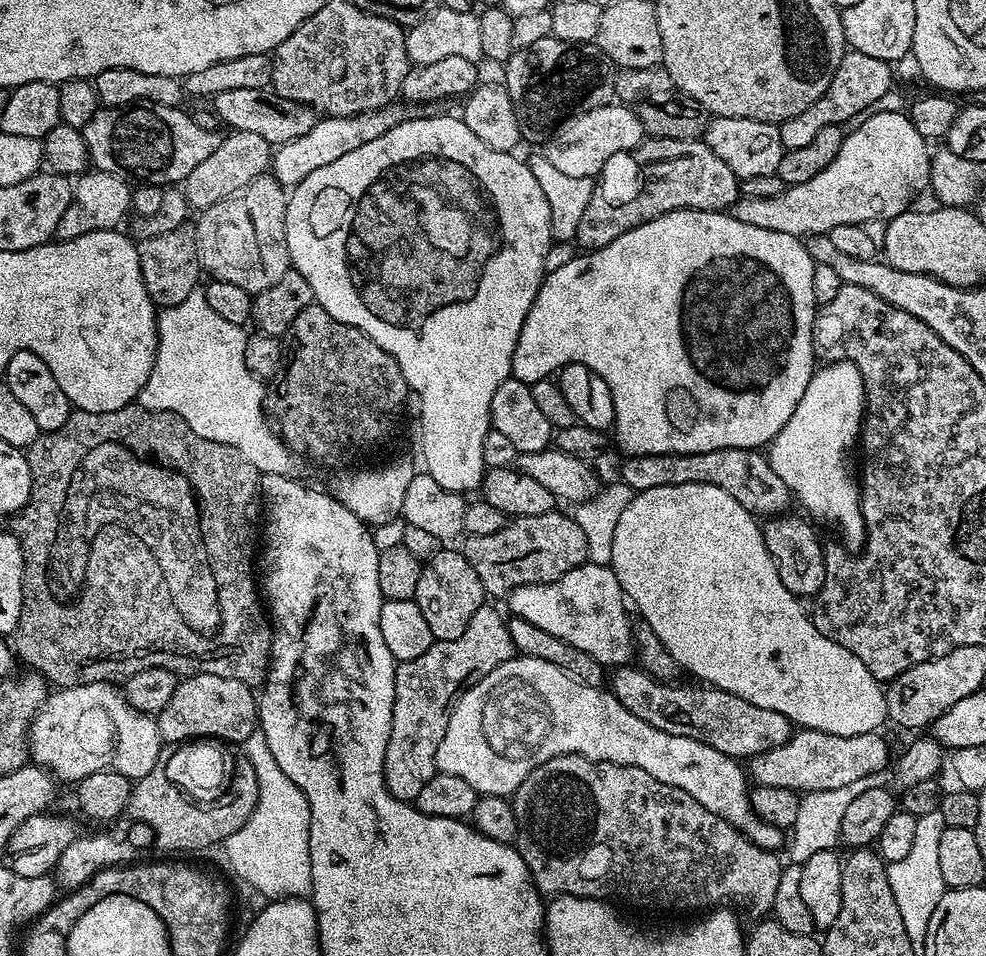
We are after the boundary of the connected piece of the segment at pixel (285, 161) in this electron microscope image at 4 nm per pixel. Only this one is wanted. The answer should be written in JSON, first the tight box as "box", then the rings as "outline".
{"box":[270,102,422,190],"outline":[[[393,102],[385,108],[373,108],[367,112],[358,112],[355,116],[324,116],[317,119],[307,134],[302,138],[294,138],[290,142],[279,145],[273,151],[270,161],[271,175],[286,190],[291,190],[306,178],[306,174],[314,174],[314,170],[322,170],[322,166],[330,166],[342,154],[350,154],[350,150],[358,150],[358,146],[366,146],[366,142],[374,142],[374,138],[382,138],[386,130],[398,126],[407,120],[416,120],[422,115],[421,105],[411,102]]]}

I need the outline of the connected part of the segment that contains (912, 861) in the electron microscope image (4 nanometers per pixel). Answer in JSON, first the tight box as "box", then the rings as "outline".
{"box":[888,810,946,934],"outline":[[[937,810],[930,814],[916,817],[914,826],[914,843],[906,858],[888,865],[890,890],[894,890],[894,902],[898,902],[898,910],[902,913],[902,922],[910,934],[922,934],[930,926],[930,914],[942,902],[946,885],[942,878],[942,869],[938,863],[938,838],[944,833],[942,814]]]}

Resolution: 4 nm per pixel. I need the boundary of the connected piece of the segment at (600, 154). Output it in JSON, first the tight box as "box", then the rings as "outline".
{"box":[542,102,646,178],"outline":[[[623,102],[603,104],[594,110],[579,112],[573,116],[561,119],[556,133],[548,140],[548,145],[542,148],[542,155],[562,170],[562,174],[570,174],[570,178],[599,177],[602,166],[606,166],[606,158],[623,152],[636,152],[639,144],[646,140],[642,122],[636,117],[635,111]]]}

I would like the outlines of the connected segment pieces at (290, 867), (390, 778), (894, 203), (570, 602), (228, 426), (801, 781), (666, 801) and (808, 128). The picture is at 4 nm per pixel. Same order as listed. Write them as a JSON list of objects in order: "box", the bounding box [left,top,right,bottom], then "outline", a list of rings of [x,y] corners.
[{"box":[222,734,311,898],"outline":[[[262,734],[243,741],[243,755],[258,774],[258,802],[242,830],[230,834],[222,848],[231,852],[239,875],[269,898],[304,898],[311,893],[310,806],[306,794],[282,774]]]},{"box":[384,606,517,802],"outline":[[[491,606],[474,610],[470,626],[466,626],[461,636],[435,641],[422,658],[397,663],[390,742],[386,746],[384,759],[384,785],[394,798],[409,802],[418,798],[422,786],[426,786],[426,782],[430,782],[430,778],[437,773],[438,742],[442,742],[442,734],[446,734],[446,722],[457,698],[471,684],[486,678],[490,670],[517,655],[508,620],[501,612]]]},{"box":[730,111,933,238],"outline":[[[903,111],[894,113],[878,113],[862,122],[857,129],[845,135],[842,150],[834,154],[834,162],[822,170],[822,174],[814,174],[810,182],[790,184],[782,194],[774,194],[770,198],[754,198],[741,195],[734,201],[730,214],[738,218],[738,222],[746,222],[746,226],[759,226],[761,230],[778,230],[778,234],[790,234],[807,238],[830,234],[834,226],[850,226],[865,224],[867,220],[890,221],[898,214],[909,211],[920,191],[929,187],[932,178],[933,153],[928,152],[929,141],[914,128],[908,114]]]},{"box":[506,562,634,666],"outline":[[[586,562],[582,566],[570,570],[570,574],[562,574],[562,578],[558,578],[554,582],[523,584],[508,593],[506,603],[509,608],[507,611],[512,616],[525,619],[547,634],[569,643],[575,649],[585,651],[603,666],[624,666],[633,659],[634,624],[628,621],[629,605],[626,603],[624,591],[614,570],[607,564]]]},{"box":[138,290,305,480],"outline":[[[200,290],[186,294],[186,298],[182,298],[182,302],[178,302],[178,306],[170,306],[163,309],[156,318],[158,346],[156,347],[156,357],[154,358],[154,370],[150,370],[150,378],[146,378],[146,386],[140,392],[138,403],[141,408],[148,408],[152,412],[173,412],[178,418],[186,421],[190,426],[190,430],[194,430],[194,434],[198,434],[202,438],[210,438],[210,442],[222,442],[226,446],[234,446],[234,450],[238,450],[238,454],[242,454],[242,458],[246,458],[246,462],[250,462],[250,466],[254,466],[257,472],[261,474],[282,474],[291,480],[300,480],[303,477],[305,461],[281,440],[279,431],[274,430],[269,417],[266,415],[265,385],[257,380],[256,375],[246,366],[244,355],[246,354],[246,342],[248,341],[249,333],[244,331],[245,329],[241,325],[234,322],[226,322],[226,318],[222,318],[221,315],[216,313],[211,308],[210,302],[206,302],[204,293]]]},{"box":[750,728,889,794],"outline":[[[813,728],[796,730],[782,746],[751,757],[750,776],[756,784],[782,786],[797,794],[835,790],[866,775],[883,773],[889,767],[888,744],[880,735],[879,731],[839,736]]]},{"box":[510,754,782,918],"outline":[[[578,754],[555,756],[544,764],[540,764],[529,774],[526,782],[522,782],[522,786],[518,786],[518,790],[512,793],[510,803],[516,819],[516,839],[514,841],[516,853],[522,858],[522,862],[526,862],[532,875],[532,881],[536,883],[536,889],[545,897],[565,895],[585,896],[605,902],[625,900],[626,903],[633,904],[636,908],[680,907],[684,912],[692,912],[688,914],[696,914],[699,913],[696,912],[699,908],[712,910],[717,906],[727,905],[728,899],[736,896],[737,902],[745,904],[756,915],[756,918],[763,917],[772,911],[774,893],[778,891],[778,878],[782,867],[782,861],[776,857],[779,855],[771,848],[758,847],[739,828],[732,827],[718,814],[706,810],[706,806],[702,806],[698,802],[698,798],[686,794],[686,790],[678,790],[674,786],[666,786],[666,782],[658,782],[658,778],[650,778],[650,774],[646,774],[646,770],[638,770],[638,766],[597,763],[597,761],[588,760]]]},{"box":[778,51,893,149],"outline":[[[845,51],[838,70],[832,75],[830,86],[826,86],[826,94],[822,94],[822,98],[818,98],[814,106],[806,106],[802,114],[794,114],[794,118],[778,125],[785,149],[807,146],[817,136],[818,130],[835,124],[844,126],[854,115],[865,110],[866,106],[873,105],[878,98],[893,91],[892,68],[893,65],[882,58],[870,58],[870,54]]]}]

